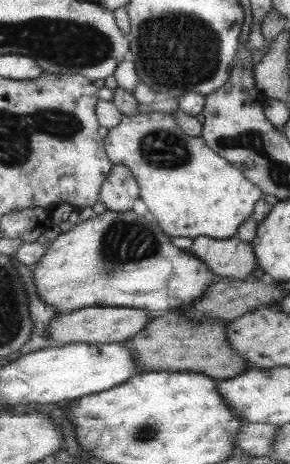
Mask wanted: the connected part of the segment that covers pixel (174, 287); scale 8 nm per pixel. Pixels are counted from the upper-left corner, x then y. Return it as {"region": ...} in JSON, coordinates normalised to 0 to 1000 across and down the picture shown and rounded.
{"region":[[[372,453],[262,478],[234,498],[210,500],[190,517],[166,522],[166,534],[117,586],[138,640],[207,679],[297,662],[497,666],[555,679],[655,655],[662,647],[683,647],[741,601],[748,597],[731,591],[731,582],[717,582],[703,565],[593,530],[566,496],[538,487],[534,474],[500,474],[459,455]]]}

